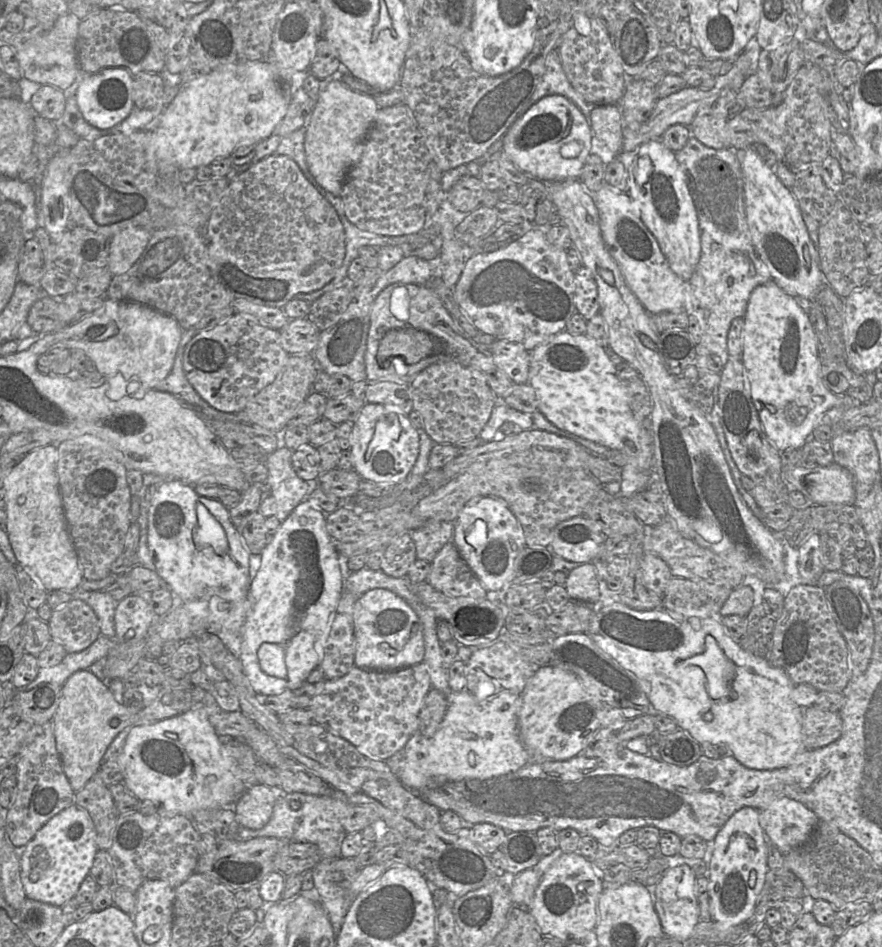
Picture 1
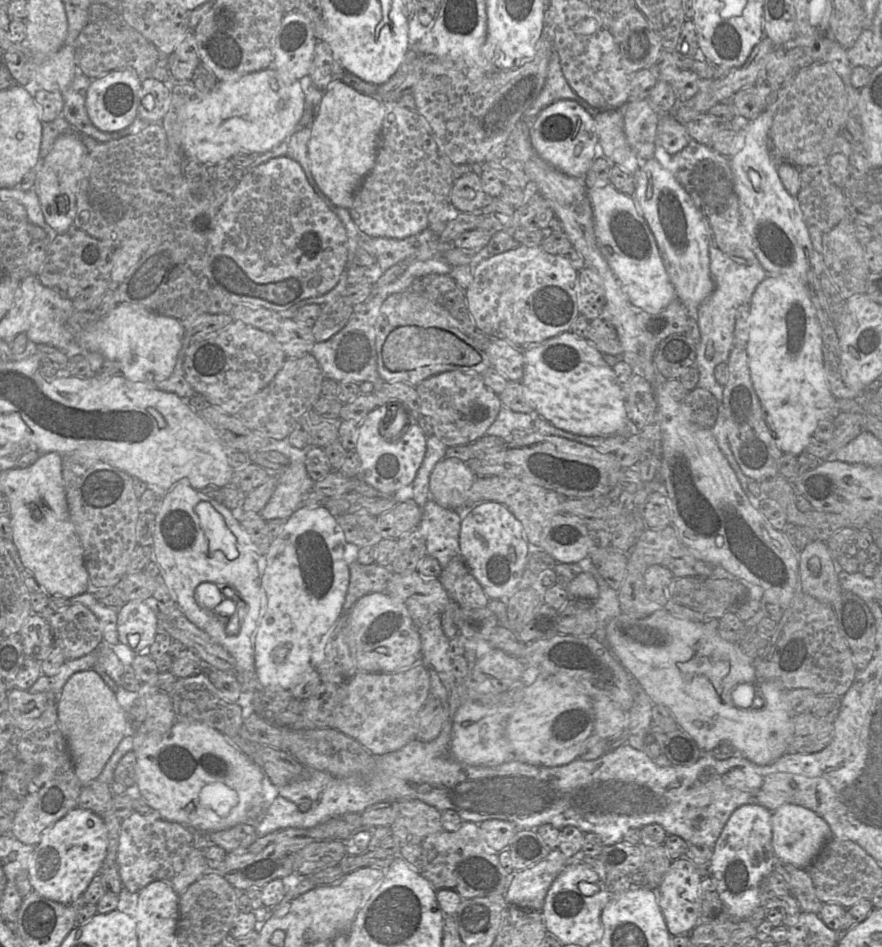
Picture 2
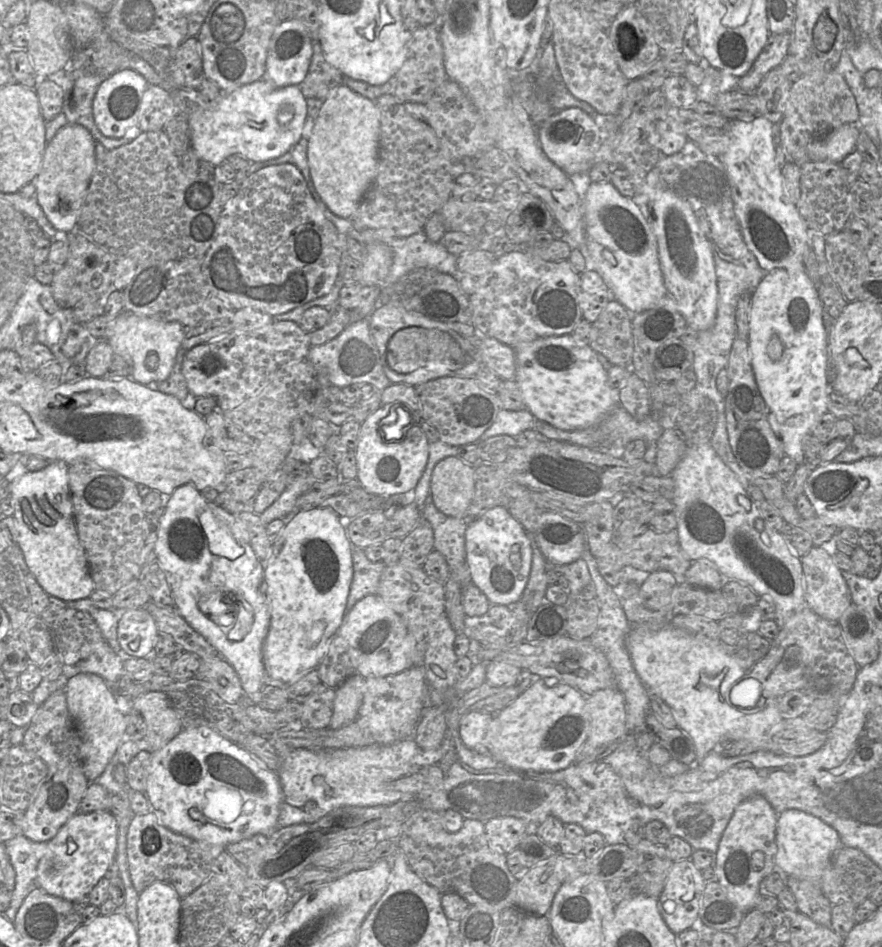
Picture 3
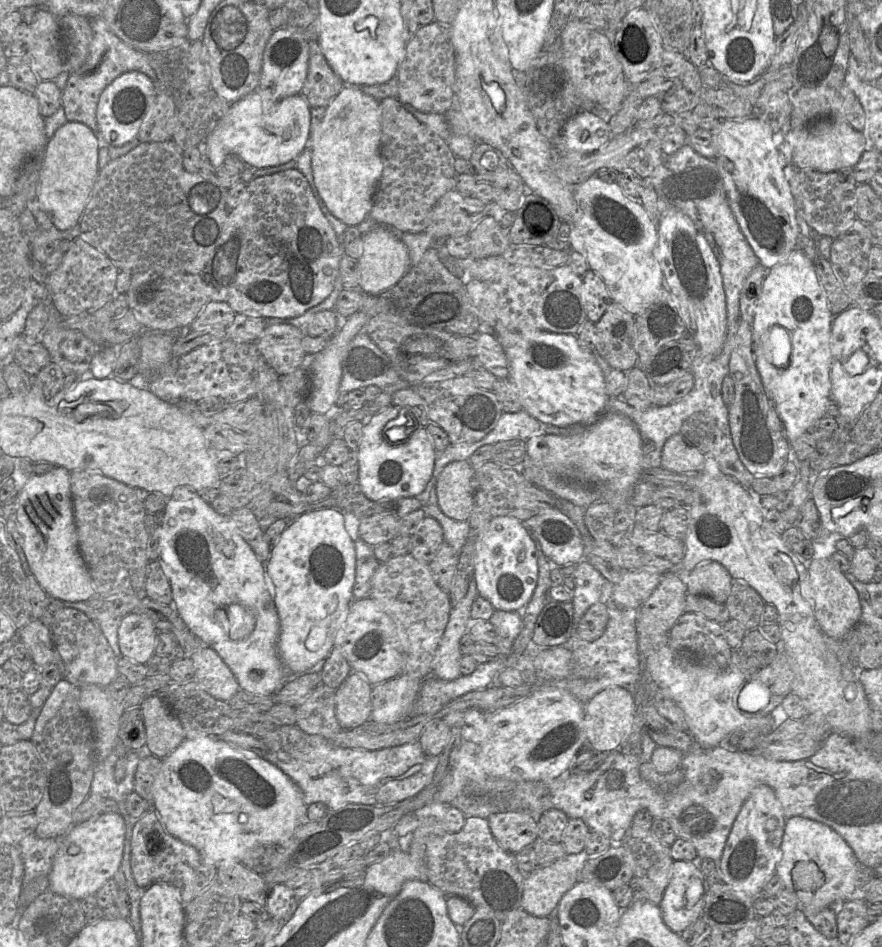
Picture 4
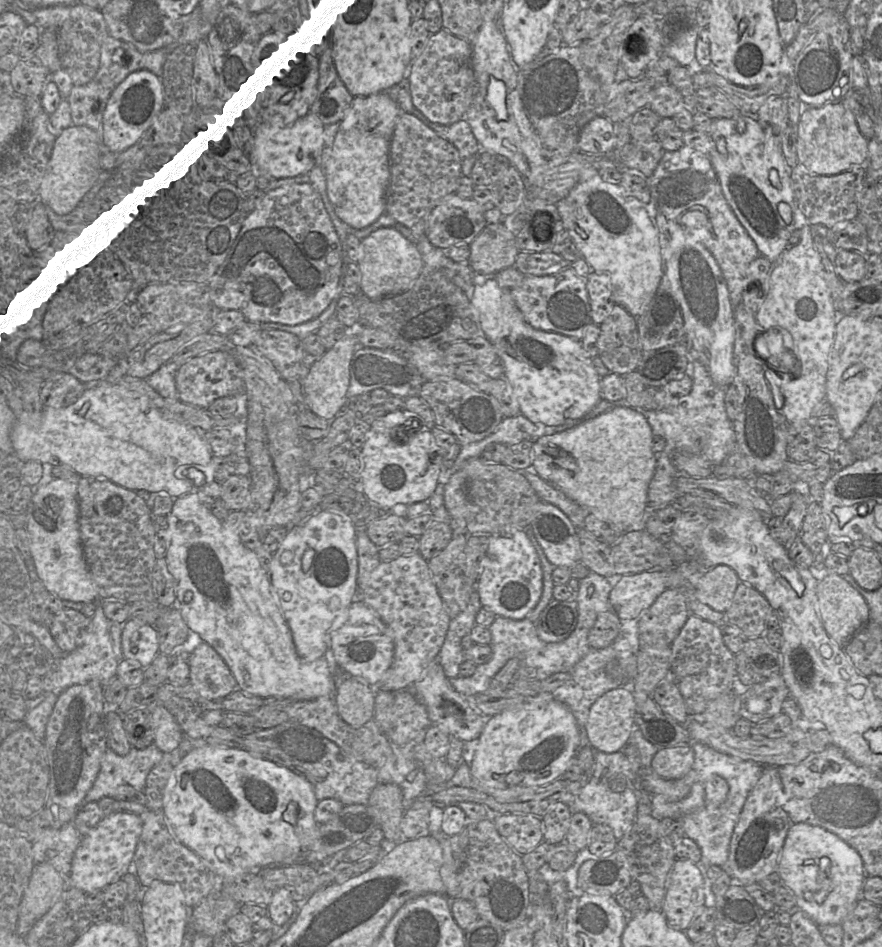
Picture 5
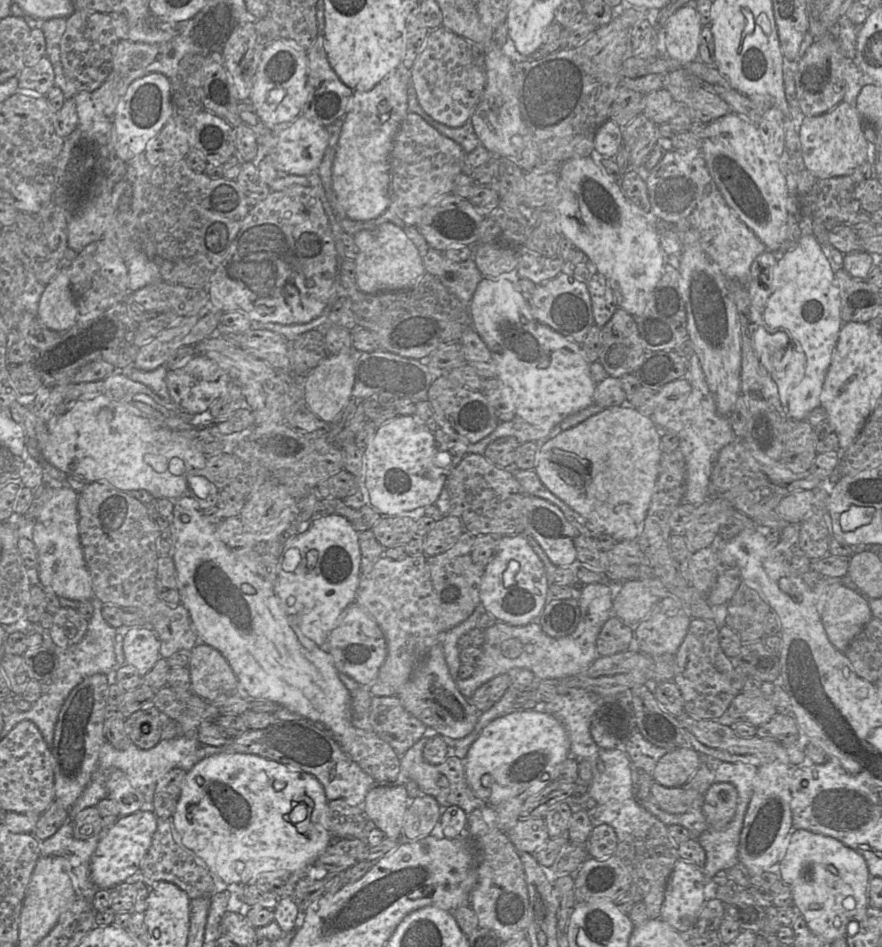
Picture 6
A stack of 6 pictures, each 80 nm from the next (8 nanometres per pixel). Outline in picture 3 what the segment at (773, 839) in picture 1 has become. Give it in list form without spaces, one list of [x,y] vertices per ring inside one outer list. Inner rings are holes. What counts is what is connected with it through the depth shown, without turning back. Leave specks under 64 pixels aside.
[[[788,809],[778,814],[776,845],[776,870],[785,877],[793,876],[817,883],[828,867],[833,854],[843,846],[839,834],[833,827],[820,818],[797,809]]]

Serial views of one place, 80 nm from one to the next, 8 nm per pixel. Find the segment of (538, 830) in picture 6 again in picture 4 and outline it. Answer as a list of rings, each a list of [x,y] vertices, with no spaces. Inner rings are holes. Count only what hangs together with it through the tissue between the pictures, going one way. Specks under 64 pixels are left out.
[[[501,810],[488,817],[493,837],[513,854],[531,847],[538,839],[538,818],[525,810]]]

